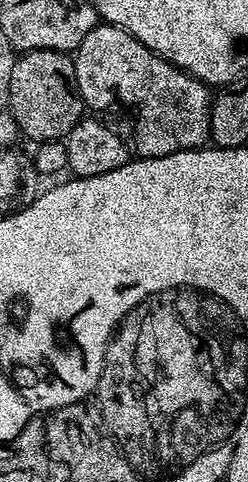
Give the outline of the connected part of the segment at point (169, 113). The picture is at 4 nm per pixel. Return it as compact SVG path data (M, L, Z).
M101 22L94 29L90 29L90 33L86 33L86 41L82 41L82 45L74 52L74 62L78 89L85 108L92 110L93 107L96 111L104 111L115 103L121 103L132 110L132 115L136 118L134 151L139 158L153 159L173 155L179 151L194 151L209 142L208 118L212 112L213 101L209 88L193 75L187 75L179 67L167 63L161 55L155 55L149 47L142 45L122 28Z

